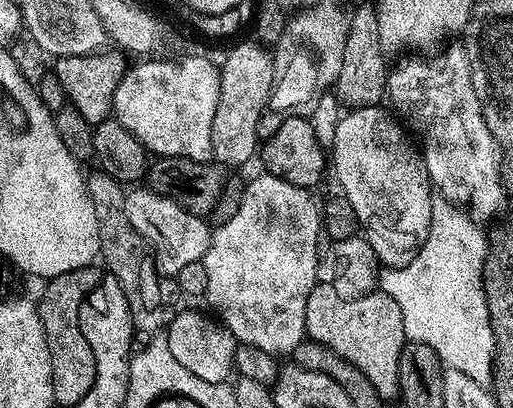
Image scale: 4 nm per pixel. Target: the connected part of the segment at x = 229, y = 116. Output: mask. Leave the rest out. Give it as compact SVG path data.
M251 41L252 43L238 43L226 55L226 60L221 60L218 76L220 77L220 97L216 105L216 117L212 117L212 143L210 154L213 162L221 165L223 168L231 169L230 167L238 167L241 163L246 163L250 158L255 158L256 152L260 147L260 135L258 139L258 126L262 123L262 114L267 114L268 104L270 101L270 90L272 89L272 81L274 80L274 57L273 54L262 43Z

